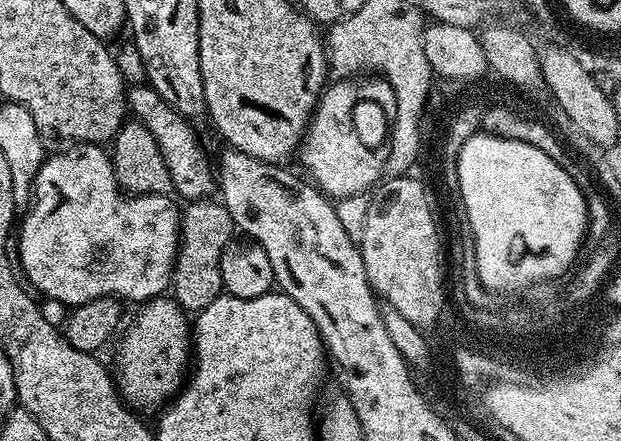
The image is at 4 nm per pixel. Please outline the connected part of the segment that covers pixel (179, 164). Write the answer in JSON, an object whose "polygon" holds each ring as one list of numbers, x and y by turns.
{"polygon":[[132,84,126,90,126,106,132,110,137,119,144,123,145,128,158,140,158,146,162,156,166,160,166,166,170,168,172,188,178,195,181,194,184,200,204,200,208,194,217,189,218,174,214,169,214,162,208,159,200,138,191,121,183,118,179,112,170,104,166,104,158,96,158,92,147,84]]}

